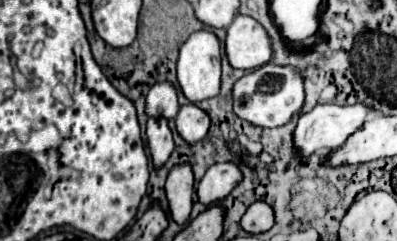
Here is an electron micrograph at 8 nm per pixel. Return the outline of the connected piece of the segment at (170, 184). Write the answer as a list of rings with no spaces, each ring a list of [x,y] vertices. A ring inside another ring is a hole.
[[[190,163],[174,165],[168,173],[166,197],[168,197],[168,203],[170,203],[170,215],[180,225],[184,225],[190,217],[192,193],[194,193],[192,165]]]

